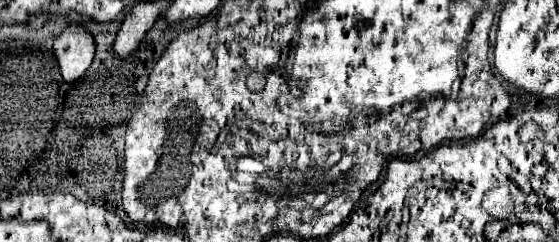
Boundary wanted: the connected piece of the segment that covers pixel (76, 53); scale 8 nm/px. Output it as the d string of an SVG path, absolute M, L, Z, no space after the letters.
M70 26L54 40L54 56L58 60L64 82L74 84L92 64L94 40L84 28Z

